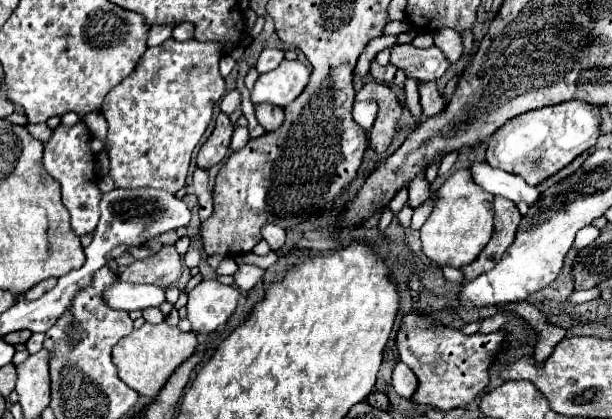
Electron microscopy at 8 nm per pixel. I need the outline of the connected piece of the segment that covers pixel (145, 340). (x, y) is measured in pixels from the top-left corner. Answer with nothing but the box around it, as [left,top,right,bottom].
[112,324,198,398]

